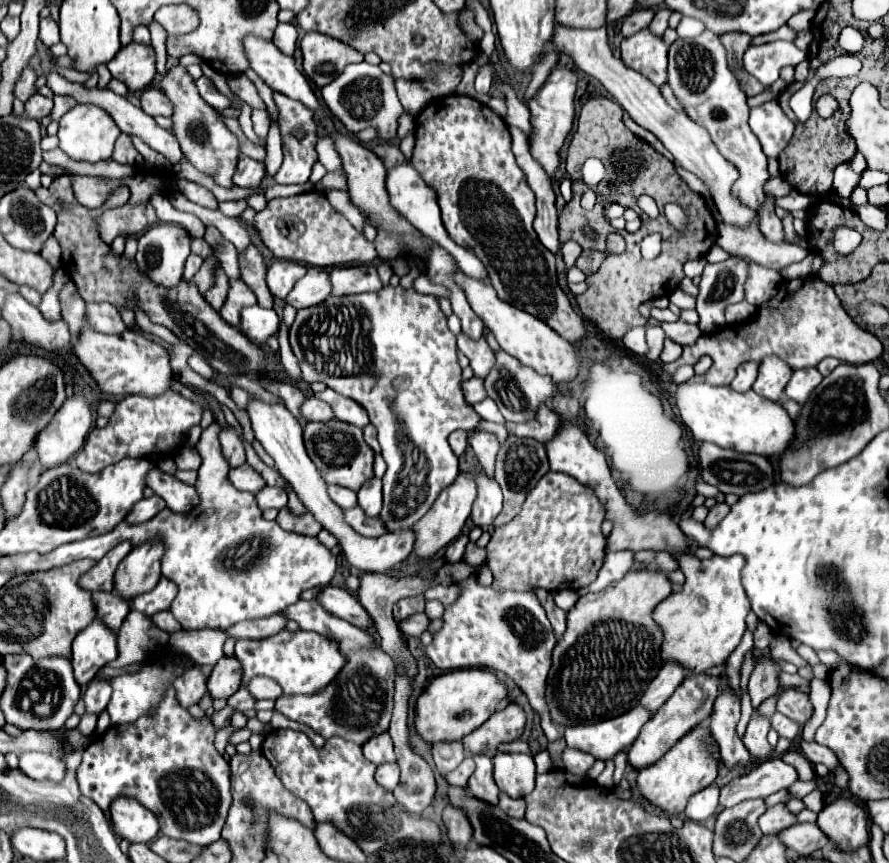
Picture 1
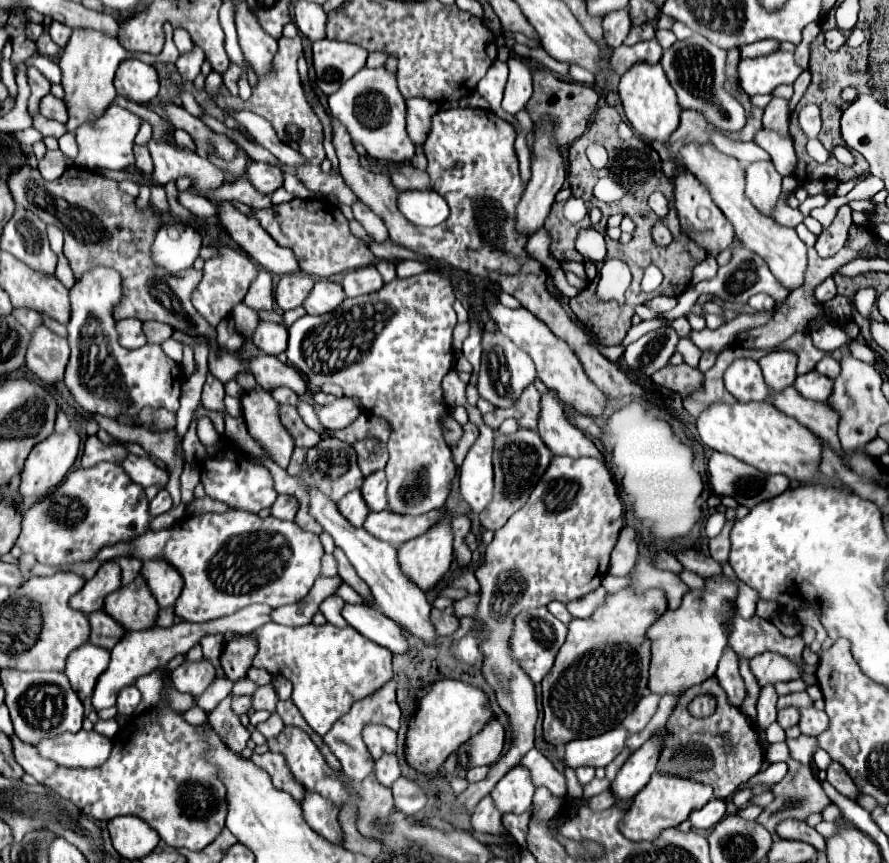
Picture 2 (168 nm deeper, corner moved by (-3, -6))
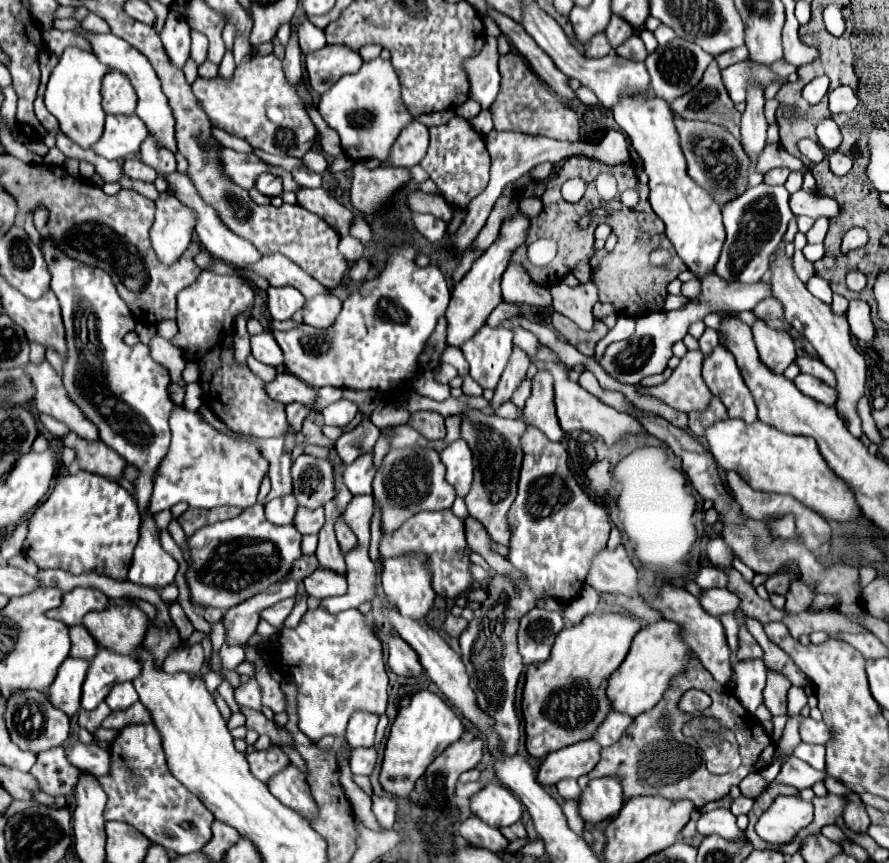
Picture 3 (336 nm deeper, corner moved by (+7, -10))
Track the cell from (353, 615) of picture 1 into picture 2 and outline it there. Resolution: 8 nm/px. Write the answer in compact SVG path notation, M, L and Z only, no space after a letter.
M346 604L342 616L350 626L354 626L360 634L370 638L372 642L392 650L394 654L408 654L410 646L406 636L402 634L402 628L394 620L378 612L378 608Z

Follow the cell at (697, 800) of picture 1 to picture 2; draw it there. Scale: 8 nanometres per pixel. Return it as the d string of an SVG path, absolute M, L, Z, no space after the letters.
M712 798L704 808L690 814L694 828L714 828L726 816L726 802Z

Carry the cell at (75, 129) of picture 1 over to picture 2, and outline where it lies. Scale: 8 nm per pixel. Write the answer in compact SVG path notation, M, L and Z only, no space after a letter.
M112 104L104 116L100 116L98 122L94 124L82 124L78 130L76 130L76 140L78 140L78 156L76 156L76 166L82 166L82 168L90 168L90 170L96 170L96 168L110 168L110 170L122 170L124 166L132 164L134 162L134 156L132 156L132 148L134 148L134 138L142 126L142 118L128 112L126 108L118 106L118 104Z

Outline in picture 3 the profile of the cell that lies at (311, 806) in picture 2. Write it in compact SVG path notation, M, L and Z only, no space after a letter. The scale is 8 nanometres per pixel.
M294 764L284 768L280 776L274 776L268 782L268 788L284 806L292 808L300 816L304 816L308 822L312 822L318 816L318 806L310 794L310 786L304 774Z

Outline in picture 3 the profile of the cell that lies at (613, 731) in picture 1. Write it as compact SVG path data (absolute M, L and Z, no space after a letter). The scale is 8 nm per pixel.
M584 740L556 752L550 752L538 772L538 782L556 784L562 778L580 778L588 774L600 760L602 746L596 740Z

